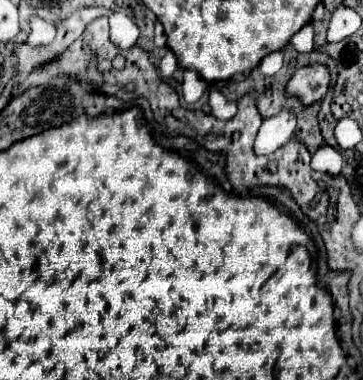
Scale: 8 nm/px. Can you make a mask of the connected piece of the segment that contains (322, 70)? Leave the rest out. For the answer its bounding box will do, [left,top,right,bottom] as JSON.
[288,65,330,105]

